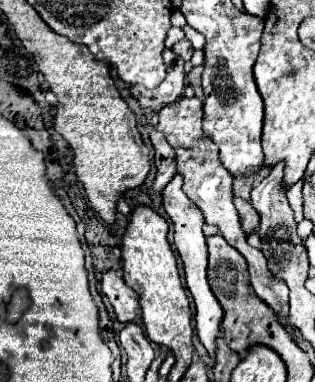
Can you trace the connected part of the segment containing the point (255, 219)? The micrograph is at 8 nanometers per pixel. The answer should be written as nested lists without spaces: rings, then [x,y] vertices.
[[[235,197],[233,201],[235,201],[235,207],[237,207],[237,211],[239,211],[241,229],[243,229],[245,233],[255,231],[255,229],[257,229],[257,223],[259,223],[259,215],[257,215],[257,211],[253,209],[253,205],[251,205],[249,201],[241,199],[241,197]]]

